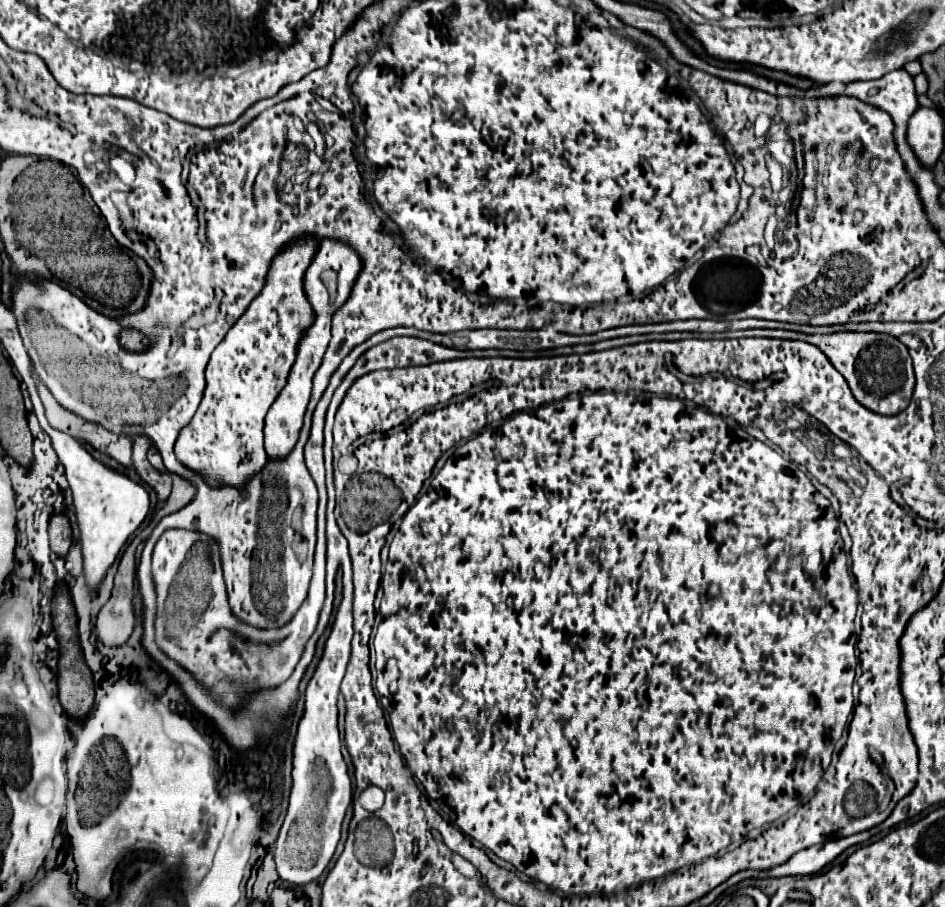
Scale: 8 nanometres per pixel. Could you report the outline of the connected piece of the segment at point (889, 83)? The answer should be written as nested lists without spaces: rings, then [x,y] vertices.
[[[905,69],[891,71],[891,73],[887,73],[885,77],[875,79],[875,81],[827,83],[827,85],[823,85],[823,87],[825,87],[825,91],[831,91],[831,95],[853,95],[853,97],[857,97],[857,99],[861,99],[861,101],[869,101],[871,105],[877,105],[877,107],[885,109],[885,111],[893,117],[893,121],[895,121],[895,125],[897,125],[897,129],[895,129],[895,135],[897,135],[897,149],[899,149],[901,157],[905,157],[905,165],[909,165],[909,173],[915,175],[919,169],[927,169],[927,165],[923,165],[923,163],[917,159],[917,155],[913,153],[913,149],[911,149],[909,143],[907,143],[907,121],[909,121],[909,117],[917,111],[919,101],[917,101],[917,91],[915,91],[913,77],[911,77]]]

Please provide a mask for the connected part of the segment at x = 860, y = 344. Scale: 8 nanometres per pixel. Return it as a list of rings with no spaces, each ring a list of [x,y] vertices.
[[[749,329],[747,337],[777,337],[777,339],[801,339],[817,345],[829,361],[837,367],[837,371],[847,379],[851,385],[857,401],[867,409],[893,415],[905,409],[913,395],[915,375],[913,363],[907,347],[889,333],[859,333],[859,331],[837,331],[827,335],[805,335],[797,331],[777,331],[777,329]]]

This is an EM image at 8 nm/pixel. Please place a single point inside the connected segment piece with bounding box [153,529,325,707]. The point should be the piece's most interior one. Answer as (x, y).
(232, 664)

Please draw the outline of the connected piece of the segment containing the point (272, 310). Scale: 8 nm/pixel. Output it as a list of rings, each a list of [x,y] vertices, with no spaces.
[[[293,241],[289,249],[285,249],[271,265],[265,289],[261,295],[249,305],[245,315],[231,327],[231,331],[225,335],[225,339],[217,345],[213,351],[209,365],[205,369],[207,387],[203,393],[203,401],[177,437],[175,453],[179,461],[183,461],[189,469],[205,473],[211,485],[243,485],[251,473],[261,469],[267,461],[267,453],[263,449],[263,419],[271,403],[277,399],[281,389],[287,383],[289,369],[295,361],[297,353],[297,341],[301,339],[301,333],[313,323],[313,309],[307,303],[307,297],[303,293],[303,281],[305,269],[309,267],[309,261],[313,259],[313,253],[317,253],[315,241]]]

